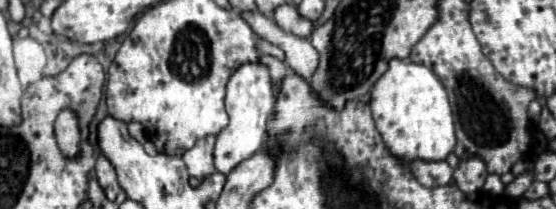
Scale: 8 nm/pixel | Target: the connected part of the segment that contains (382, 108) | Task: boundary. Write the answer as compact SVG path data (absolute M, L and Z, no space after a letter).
M393 58L387 72L371 90L371 112L383 144L391 156L409 164L413 160L445 160L455 148L453 109L441 78L423 64Z

